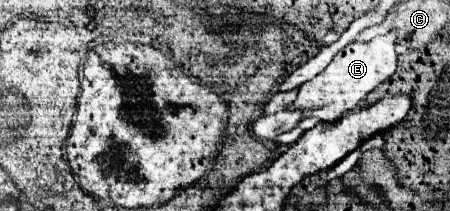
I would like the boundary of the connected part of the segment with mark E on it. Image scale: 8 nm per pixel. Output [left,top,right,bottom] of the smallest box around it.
[289,30,397,122]

